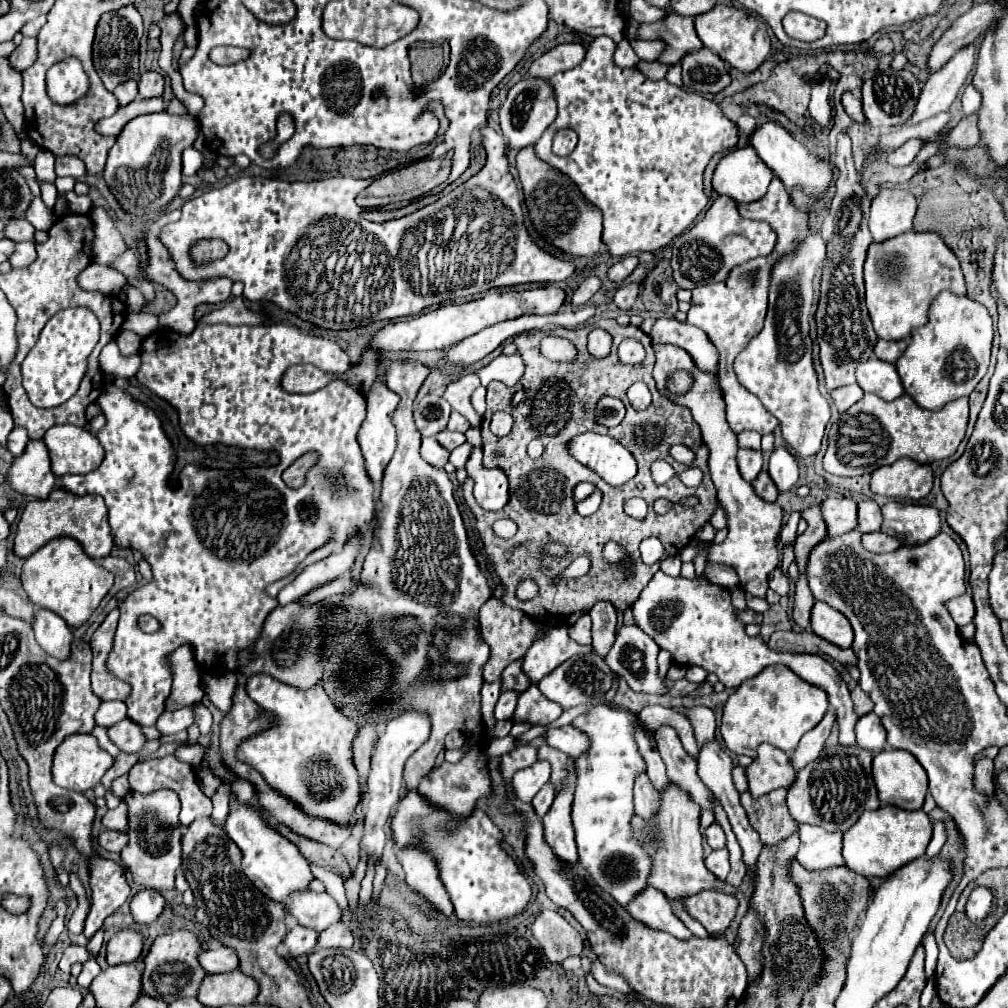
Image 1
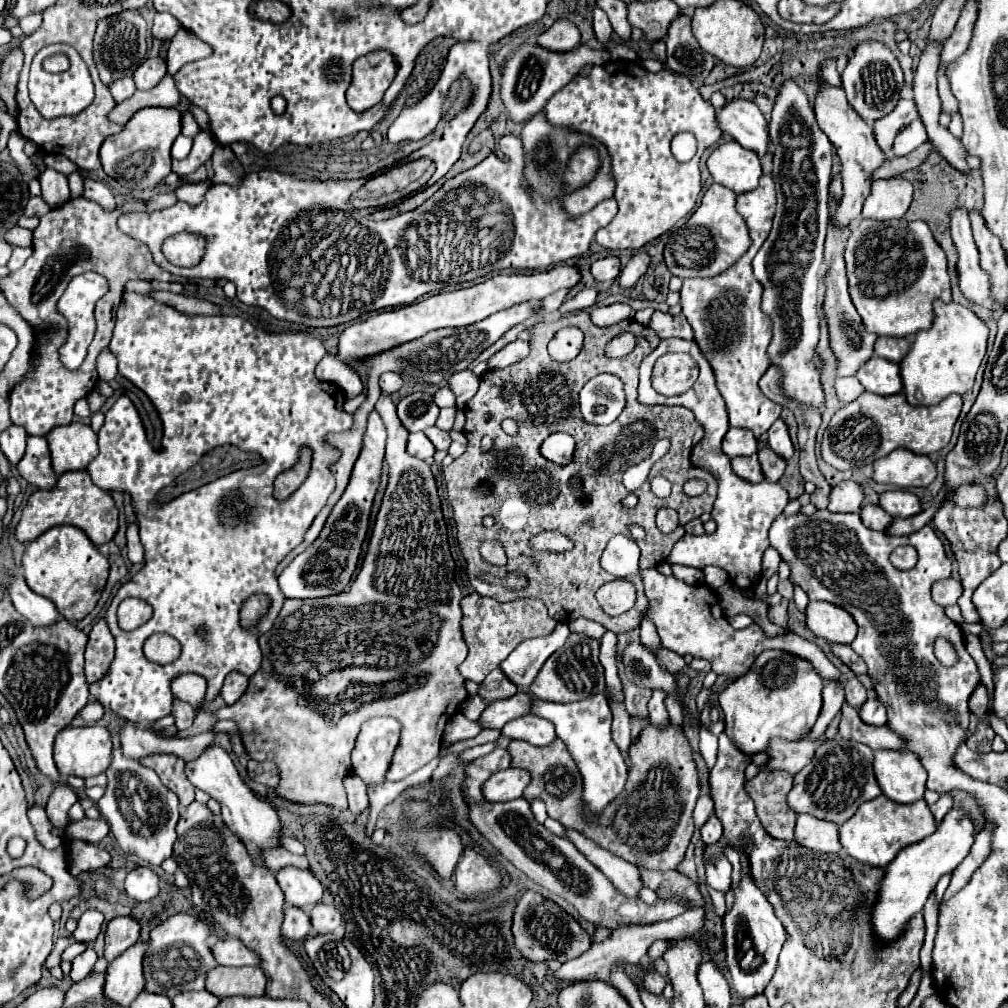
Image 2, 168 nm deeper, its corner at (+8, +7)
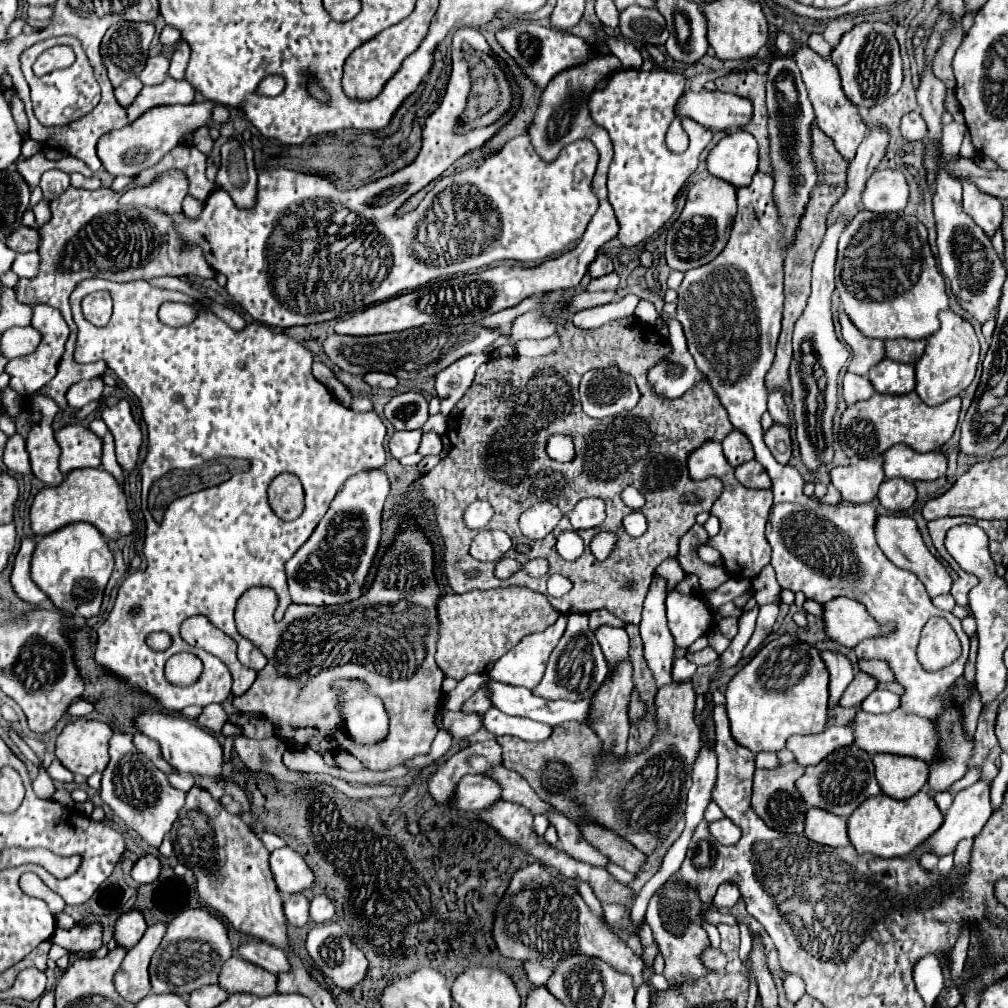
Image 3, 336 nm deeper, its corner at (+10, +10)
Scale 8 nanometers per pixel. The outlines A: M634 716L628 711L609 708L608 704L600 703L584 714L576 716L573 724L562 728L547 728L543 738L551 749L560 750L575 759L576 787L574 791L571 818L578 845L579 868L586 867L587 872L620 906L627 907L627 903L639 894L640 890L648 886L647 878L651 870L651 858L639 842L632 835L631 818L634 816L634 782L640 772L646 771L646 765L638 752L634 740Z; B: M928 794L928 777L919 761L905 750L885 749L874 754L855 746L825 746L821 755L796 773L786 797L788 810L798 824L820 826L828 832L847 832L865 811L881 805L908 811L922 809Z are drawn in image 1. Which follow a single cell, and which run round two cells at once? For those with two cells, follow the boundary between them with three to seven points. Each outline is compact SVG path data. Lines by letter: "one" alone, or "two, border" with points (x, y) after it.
A: two, border (573, 724), (587, 740), (587, 749), (575, 759)
B: two, border (875, 754), (871, 761), (871, 772), (878, 799), (882, 804)

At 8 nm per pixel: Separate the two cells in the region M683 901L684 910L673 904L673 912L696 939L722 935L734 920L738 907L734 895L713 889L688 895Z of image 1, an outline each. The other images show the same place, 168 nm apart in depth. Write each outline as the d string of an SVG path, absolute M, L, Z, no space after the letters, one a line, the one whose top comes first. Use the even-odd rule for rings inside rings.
M702 890L684 899L684 912L705 927L707 933L722 935L735 918L738 901L734 895L717 890Z
M673 904L672 909L674 914L677 915L677 918L679 918L679 920L682 920L683 924L689 928L690 932L693 934L693 938L705 939L710 937L710 934L707 933L705 927L703 927L699 921L695 921L693 917L684 912L684 910L679 909L679 906Z

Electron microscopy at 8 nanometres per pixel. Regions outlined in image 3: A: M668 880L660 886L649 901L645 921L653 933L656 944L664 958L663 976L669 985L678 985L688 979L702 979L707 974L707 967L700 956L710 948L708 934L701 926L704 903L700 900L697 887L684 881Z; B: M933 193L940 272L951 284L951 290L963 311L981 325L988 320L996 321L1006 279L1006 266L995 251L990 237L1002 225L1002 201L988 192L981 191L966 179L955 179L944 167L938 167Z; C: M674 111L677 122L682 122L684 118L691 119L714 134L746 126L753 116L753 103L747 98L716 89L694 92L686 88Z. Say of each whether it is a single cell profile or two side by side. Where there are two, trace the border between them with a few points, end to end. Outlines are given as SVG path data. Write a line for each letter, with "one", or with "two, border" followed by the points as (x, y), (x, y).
A: one
B: two, border (959, 180), (962, 209), (990, 236)
C: one

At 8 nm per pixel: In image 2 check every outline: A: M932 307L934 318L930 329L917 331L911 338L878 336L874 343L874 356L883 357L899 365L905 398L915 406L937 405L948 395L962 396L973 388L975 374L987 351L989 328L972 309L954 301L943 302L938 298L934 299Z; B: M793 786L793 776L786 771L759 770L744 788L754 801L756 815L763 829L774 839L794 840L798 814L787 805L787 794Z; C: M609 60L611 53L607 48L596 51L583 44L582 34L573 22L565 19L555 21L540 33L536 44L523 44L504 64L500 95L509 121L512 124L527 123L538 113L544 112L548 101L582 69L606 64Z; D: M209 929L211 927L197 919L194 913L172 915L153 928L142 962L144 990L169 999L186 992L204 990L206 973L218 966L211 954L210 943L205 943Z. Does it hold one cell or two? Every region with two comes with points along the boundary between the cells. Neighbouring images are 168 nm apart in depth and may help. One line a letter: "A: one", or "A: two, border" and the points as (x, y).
A: two, border (911, 338), (909, 348), (897, 363)
B: one
C: two, border (536, 43), (538, 46), (558, 52), (583, 45)
D: one

